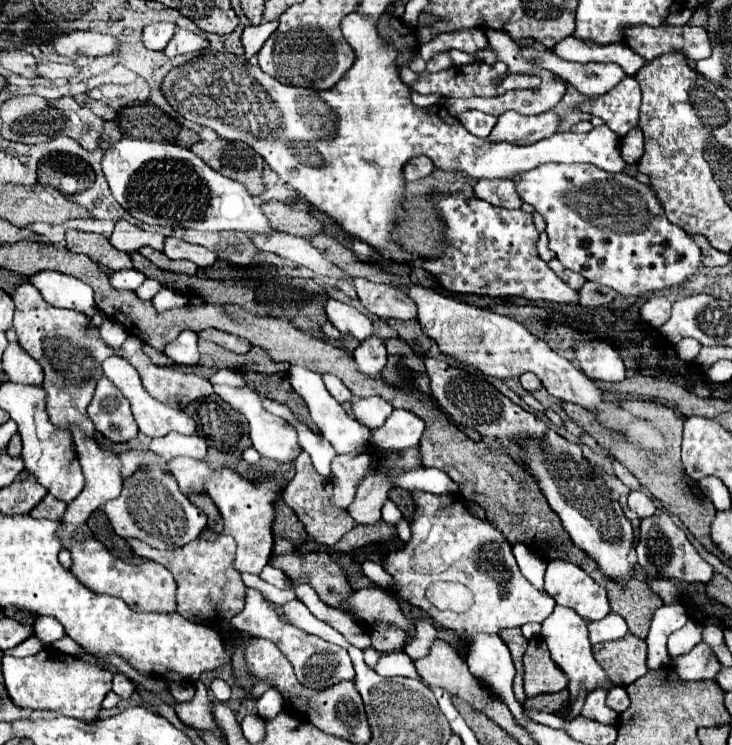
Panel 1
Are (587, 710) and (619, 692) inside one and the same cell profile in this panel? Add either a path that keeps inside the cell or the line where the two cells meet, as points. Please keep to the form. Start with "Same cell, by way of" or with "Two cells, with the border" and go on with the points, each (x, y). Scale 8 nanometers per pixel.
Two cells, with the border (608, 691), (606, 699), (607, 706), (609, 706), (611, 710), (615, 710), (615, 712), (618, 712), (618, 714)

